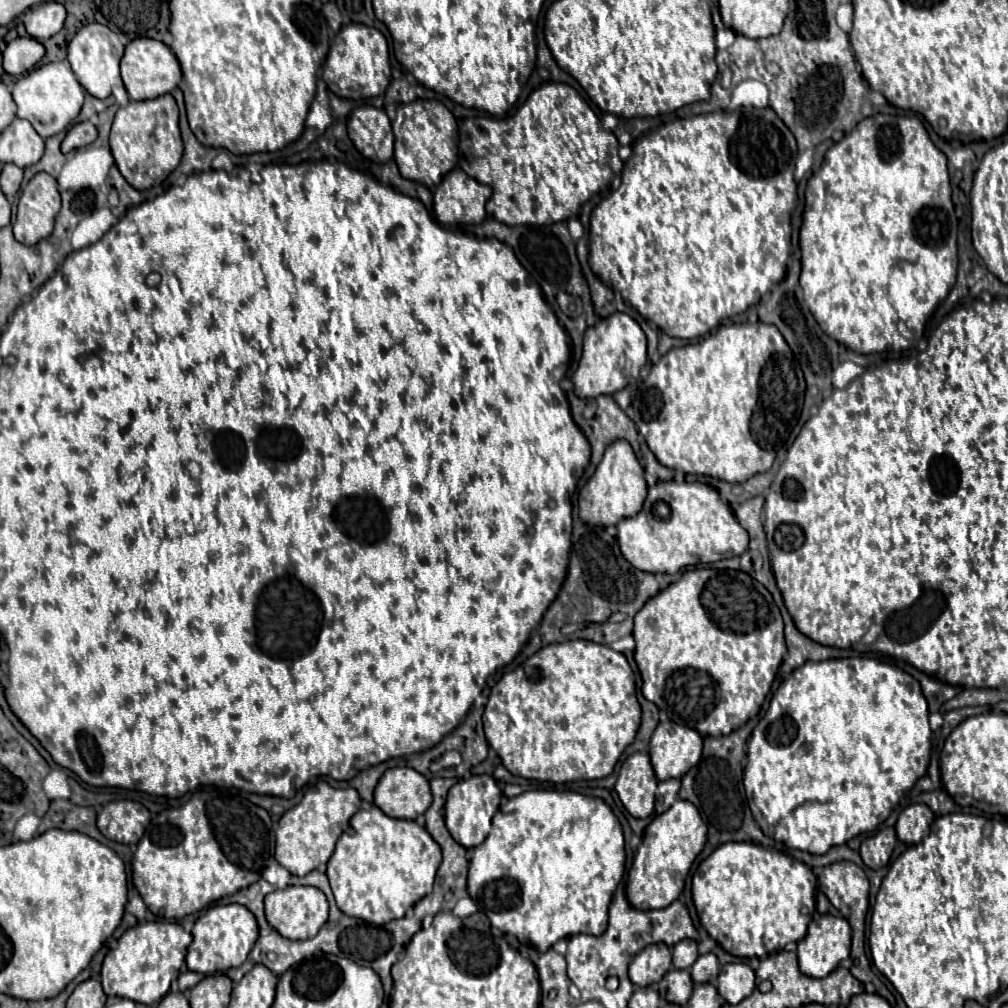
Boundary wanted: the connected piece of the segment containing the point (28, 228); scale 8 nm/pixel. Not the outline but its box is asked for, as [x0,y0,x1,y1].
[14,173,60,245]

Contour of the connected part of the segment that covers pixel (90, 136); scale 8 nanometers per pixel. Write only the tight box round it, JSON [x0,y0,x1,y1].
[62,121,98,153]

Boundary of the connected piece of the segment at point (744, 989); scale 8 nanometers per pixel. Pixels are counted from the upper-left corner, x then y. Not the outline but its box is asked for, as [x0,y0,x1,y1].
[718,963,756,1005]

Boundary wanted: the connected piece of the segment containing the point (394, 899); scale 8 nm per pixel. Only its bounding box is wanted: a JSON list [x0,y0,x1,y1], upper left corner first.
[326,805,442,925]

